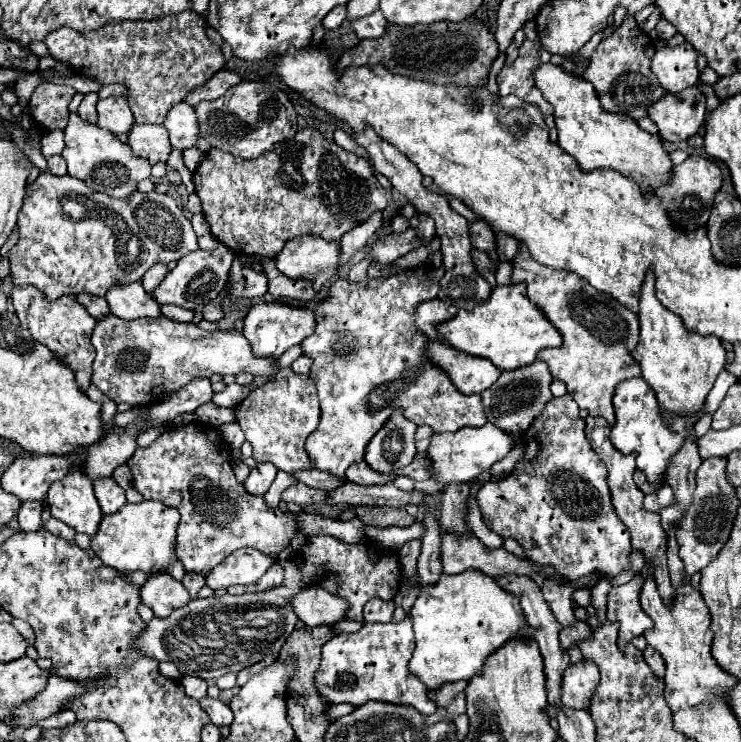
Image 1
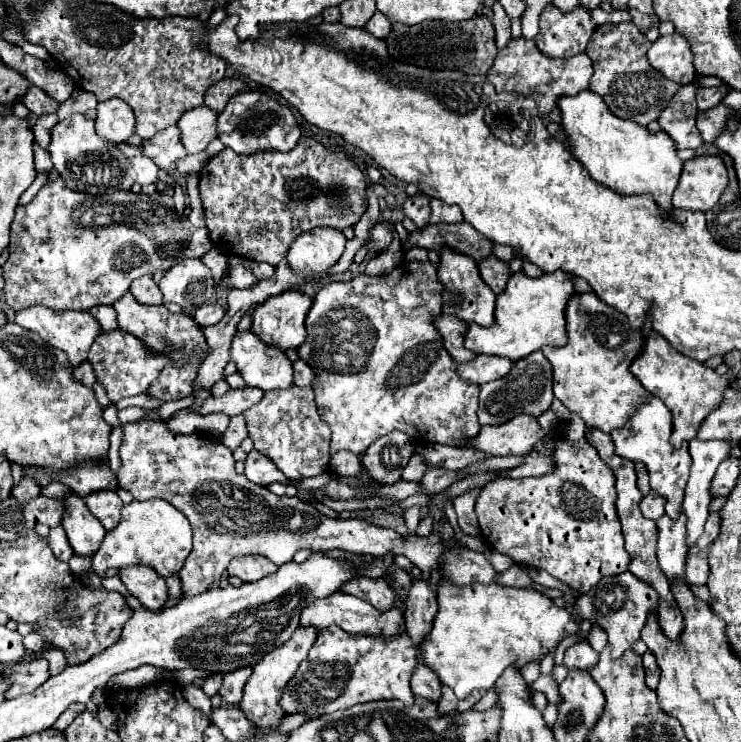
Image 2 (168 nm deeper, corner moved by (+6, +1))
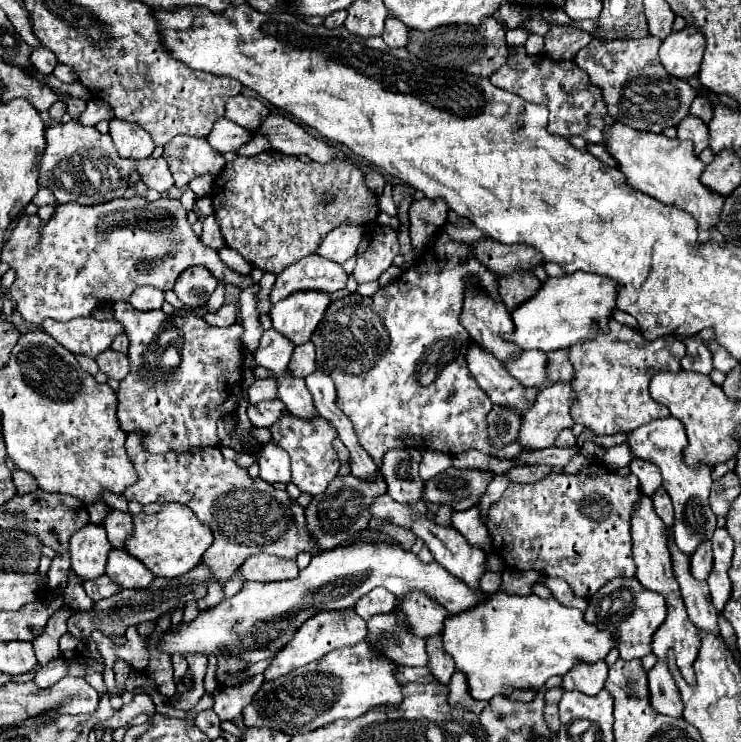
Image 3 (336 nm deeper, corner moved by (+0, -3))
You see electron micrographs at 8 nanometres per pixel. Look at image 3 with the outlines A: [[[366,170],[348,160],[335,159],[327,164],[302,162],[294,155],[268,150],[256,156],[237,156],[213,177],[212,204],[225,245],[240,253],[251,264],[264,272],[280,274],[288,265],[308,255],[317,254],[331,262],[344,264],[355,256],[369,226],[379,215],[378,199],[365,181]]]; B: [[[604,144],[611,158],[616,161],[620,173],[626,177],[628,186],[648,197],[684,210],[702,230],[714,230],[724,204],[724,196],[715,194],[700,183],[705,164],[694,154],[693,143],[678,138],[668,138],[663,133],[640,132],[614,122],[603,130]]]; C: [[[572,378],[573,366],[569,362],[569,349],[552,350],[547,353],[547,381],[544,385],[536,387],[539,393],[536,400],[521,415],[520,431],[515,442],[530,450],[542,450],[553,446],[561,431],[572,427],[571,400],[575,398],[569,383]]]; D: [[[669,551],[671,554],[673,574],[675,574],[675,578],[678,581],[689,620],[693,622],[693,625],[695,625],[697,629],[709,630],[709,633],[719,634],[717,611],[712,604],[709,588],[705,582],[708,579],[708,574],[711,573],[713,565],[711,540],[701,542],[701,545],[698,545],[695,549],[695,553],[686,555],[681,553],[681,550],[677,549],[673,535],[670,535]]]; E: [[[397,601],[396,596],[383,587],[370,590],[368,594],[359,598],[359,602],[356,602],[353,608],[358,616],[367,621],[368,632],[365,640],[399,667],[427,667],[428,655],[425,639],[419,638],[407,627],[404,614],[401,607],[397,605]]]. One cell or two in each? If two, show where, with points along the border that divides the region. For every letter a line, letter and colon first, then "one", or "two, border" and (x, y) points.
A: two, border (367, 228), (351, 222), (337, 225), (319, 242), (314, 250), (315, 253)
B: one
C: two, border (568, 383), (556, 382), (538, 392)
D: two, border (689, 555), (690, 571), (698, 579), (704, 581)
E: two, border (397, 606), (386, 613), (375, 613), (366, 620)

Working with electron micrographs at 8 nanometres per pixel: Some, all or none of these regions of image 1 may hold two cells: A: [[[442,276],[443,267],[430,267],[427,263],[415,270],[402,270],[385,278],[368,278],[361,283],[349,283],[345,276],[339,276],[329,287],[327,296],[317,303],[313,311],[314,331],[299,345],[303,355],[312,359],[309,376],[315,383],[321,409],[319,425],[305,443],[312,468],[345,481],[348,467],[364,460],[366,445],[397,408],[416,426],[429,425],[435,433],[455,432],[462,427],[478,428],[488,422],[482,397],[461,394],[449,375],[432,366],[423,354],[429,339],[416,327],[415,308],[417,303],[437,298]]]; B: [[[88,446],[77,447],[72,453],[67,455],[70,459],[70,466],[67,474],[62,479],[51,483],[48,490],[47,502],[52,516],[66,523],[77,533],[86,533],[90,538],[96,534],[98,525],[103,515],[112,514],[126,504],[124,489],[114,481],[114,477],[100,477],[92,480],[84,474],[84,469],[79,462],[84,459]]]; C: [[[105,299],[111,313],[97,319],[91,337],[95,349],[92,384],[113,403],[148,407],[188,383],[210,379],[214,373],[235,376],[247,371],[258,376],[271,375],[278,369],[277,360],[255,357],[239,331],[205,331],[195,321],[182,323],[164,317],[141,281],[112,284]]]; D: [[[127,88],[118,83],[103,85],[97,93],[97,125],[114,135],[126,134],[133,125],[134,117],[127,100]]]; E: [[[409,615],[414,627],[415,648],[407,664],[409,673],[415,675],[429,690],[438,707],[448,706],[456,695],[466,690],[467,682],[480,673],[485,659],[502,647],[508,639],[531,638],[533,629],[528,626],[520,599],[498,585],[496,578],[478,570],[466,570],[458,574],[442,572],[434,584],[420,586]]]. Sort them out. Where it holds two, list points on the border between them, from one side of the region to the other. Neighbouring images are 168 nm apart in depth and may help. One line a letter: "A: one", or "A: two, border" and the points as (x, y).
A: one
B: two, border (93, 480), (93, 493), (103, 514)
C: two, border (111, 313), (127, 319), (160, 315)
D: two, border (126, 98), (120, 95), (109, 95), (99, 100)
E: two, border (467, 681), (460, 679), (446, 682), (436, 690), (429, 690)

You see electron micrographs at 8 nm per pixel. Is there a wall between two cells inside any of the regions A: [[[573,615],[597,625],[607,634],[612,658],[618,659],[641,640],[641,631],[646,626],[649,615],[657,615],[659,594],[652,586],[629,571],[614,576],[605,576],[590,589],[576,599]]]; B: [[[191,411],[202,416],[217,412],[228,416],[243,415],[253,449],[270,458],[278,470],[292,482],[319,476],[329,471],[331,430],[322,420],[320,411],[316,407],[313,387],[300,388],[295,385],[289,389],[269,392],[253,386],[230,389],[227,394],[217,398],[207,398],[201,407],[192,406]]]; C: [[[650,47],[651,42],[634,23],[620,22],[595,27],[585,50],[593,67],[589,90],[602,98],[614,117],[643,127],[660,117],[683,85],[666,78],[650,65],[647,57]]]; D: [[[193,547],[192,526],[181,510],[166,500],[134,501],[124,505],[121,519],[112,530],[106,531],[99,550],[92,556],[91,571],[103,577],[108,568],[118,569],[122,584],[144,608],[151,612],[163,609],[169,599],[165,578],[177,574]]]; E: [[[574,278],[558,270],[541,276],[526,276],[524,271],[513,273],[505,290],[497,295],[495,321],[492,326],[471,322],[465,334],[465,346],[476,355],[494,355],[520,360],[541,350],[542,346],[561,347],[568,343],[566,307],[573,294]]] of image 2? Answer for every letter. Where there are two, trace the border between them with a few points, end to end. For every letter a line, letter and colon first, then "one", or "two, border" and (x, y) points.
A: one
B: two, border (265, 392), (260, 401), (252, 405), (243, 414)
C: one
D: two, border (118, 569), (122, 565), (142, 564), (151, 567), (164, 579)
E: one

